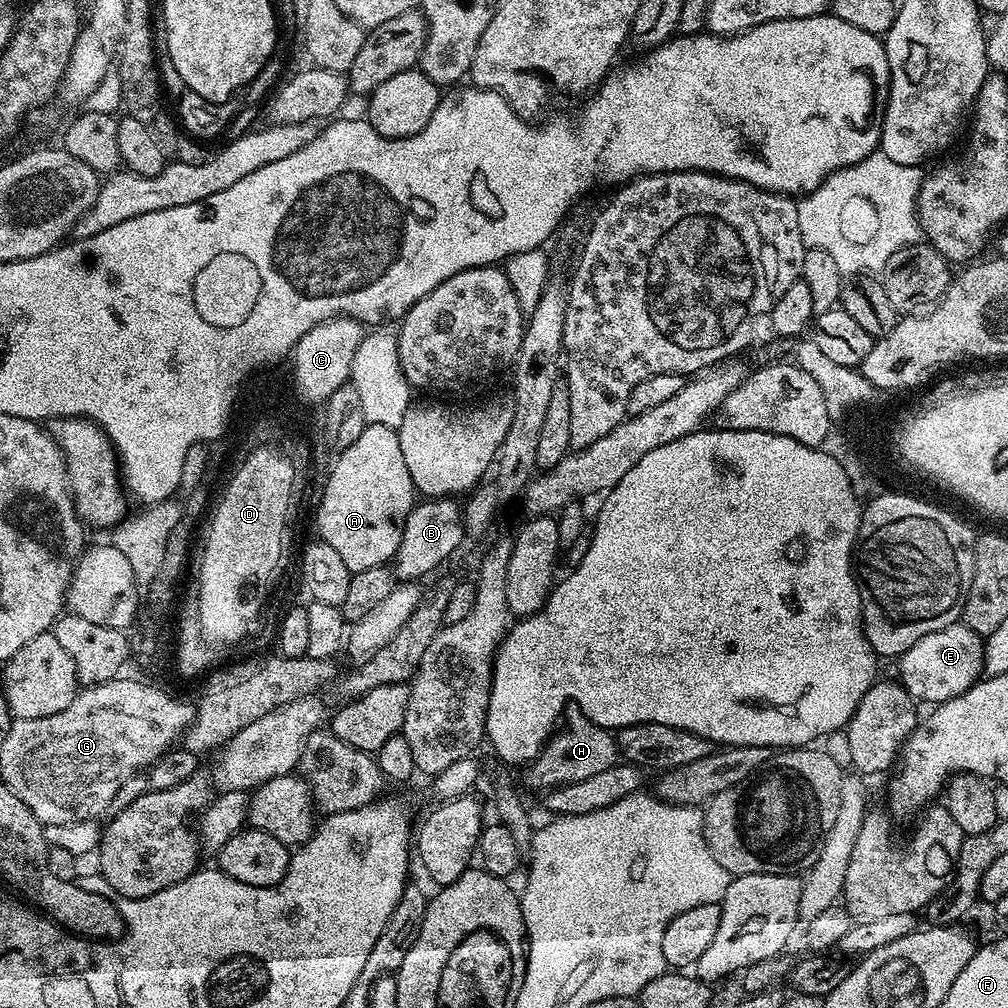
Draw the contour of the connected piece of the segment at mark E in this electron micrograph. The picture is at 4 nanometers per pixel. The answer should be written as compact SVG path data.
M957 622L942 630L934 630L934 634L926 634L926 638L918 638L910 650L899 657L899 683L911 694L913 700L935 706L955 696L961 696L967 688L971 688L977 680L985 675L984 650L985 637L979 636L968 624Z

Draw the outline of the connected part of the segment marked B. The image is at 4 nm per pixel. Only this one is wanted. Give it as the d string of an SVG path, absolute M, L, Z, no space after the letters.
M428 498L413 507L411 514L404 519L404 537L400 539L400 548L394 557L397 581L419 581L419 576L430 575L443 560L455 554L456 547L466 540L460 521L461 511L461 505L452 498Z

